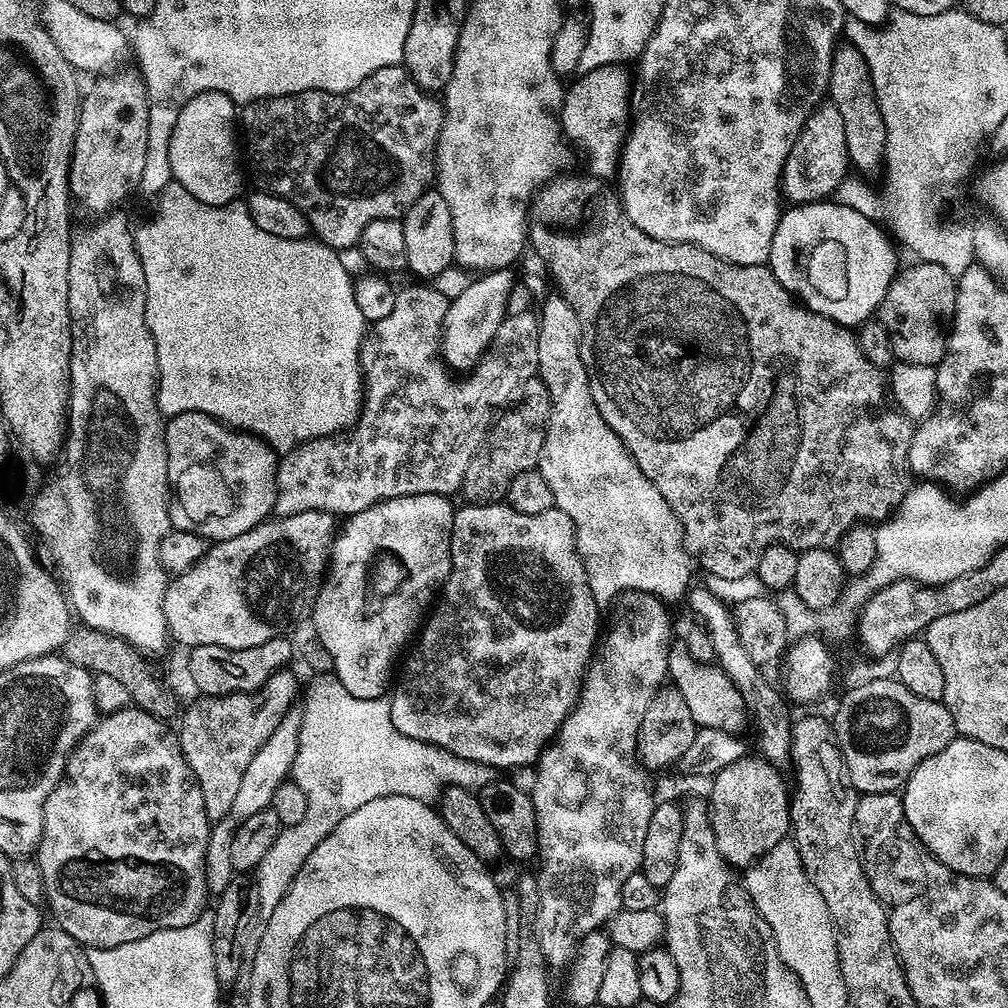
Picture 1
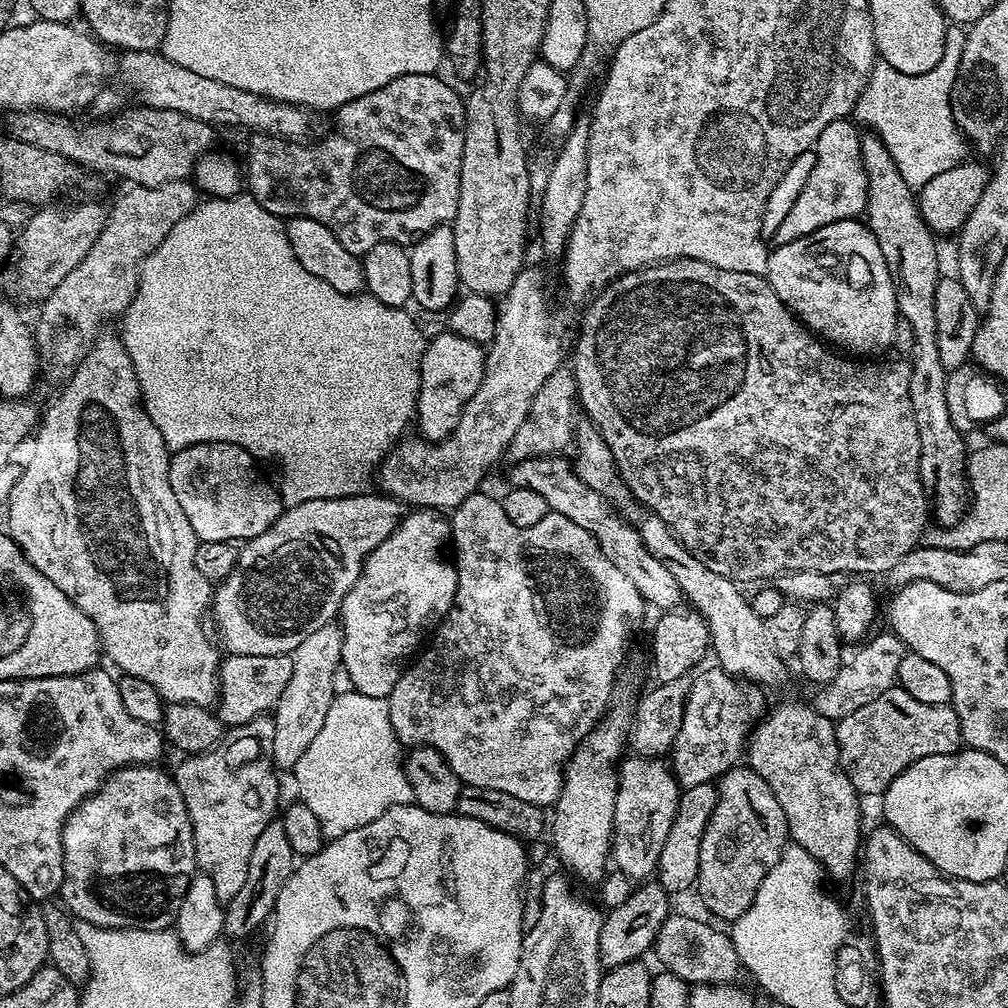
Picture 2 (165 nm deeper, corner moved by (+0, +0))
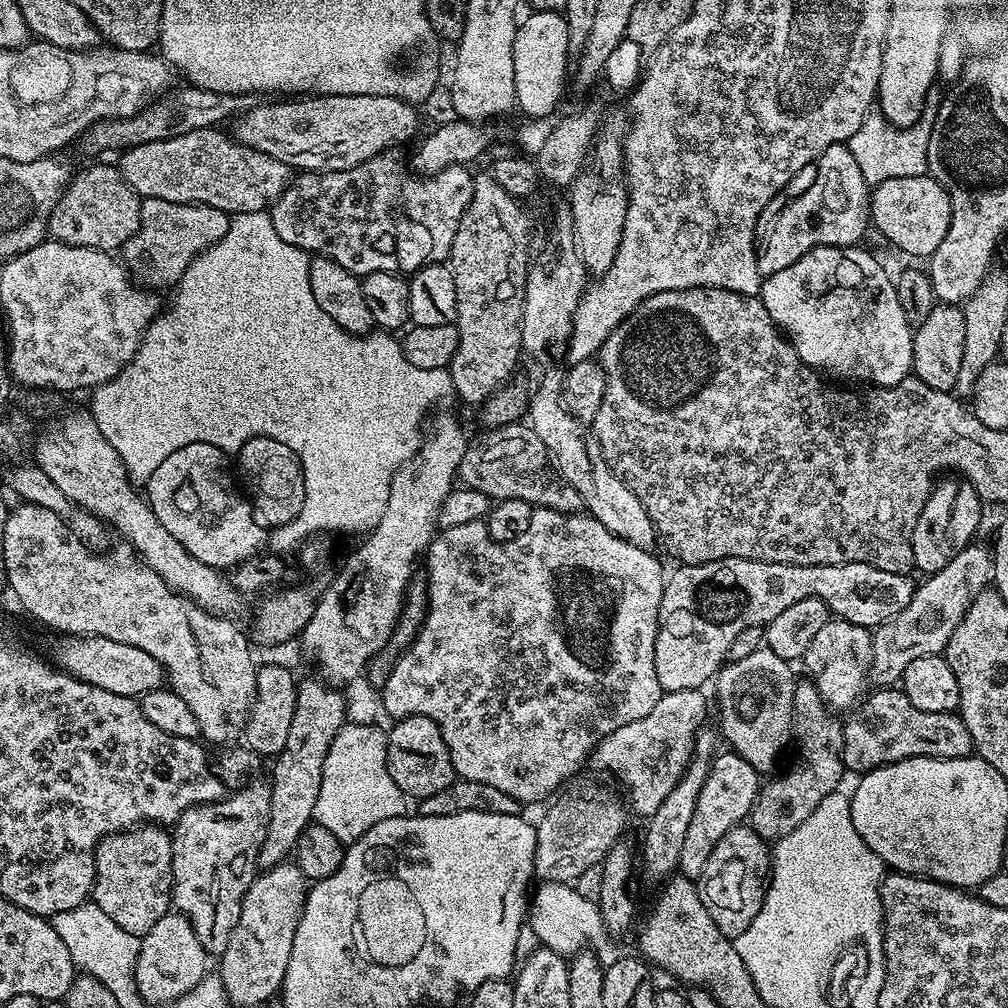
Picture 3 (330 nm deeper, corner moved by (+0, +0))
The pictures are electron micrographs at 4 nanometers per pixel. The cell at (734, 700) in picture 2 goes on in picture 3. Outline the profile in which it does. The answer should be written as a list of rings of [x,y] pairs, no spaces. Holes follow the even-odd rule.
[[[699,688],[663,693],[658,706],[654,706],[646,718],[638,718],[638,722],[630,722],[627,726],[618,726],[618,730],[614,730],[614,734],[607,736],[592,752],[590,764],[600,772],[617,776],[624,783],[628,800],[641,818],[652,816],[654,810],[662,806],[662,798],[678,786],[688,771],[696,737],[705,727],[704,719],[708,716],[704,694]]]

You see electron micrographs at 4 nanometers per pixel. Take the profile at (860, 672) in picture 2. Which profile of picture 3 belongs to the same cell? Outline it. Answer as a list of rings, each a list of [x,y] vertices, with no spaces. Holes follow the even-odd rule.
[[[973,542],[963,548],[940,572],[933,572],[915,585],[906,610],[902,610],[872,632],[872,665],[869,681],[876,686],[892,686],[903,677],[914,658],[938,656],[950,642],[950,634],[962,622],[968,608],[992,580],[992,552]]]

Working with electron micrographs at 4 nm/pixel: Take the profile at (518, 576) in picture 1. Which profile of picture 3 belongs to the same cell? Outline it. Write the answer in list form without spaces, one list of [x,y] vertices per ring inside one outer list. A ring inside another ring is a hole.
[[[536,508],[526,534],[514,538],[514,542],[494,542],[484,520],[437,531],[426,549],[427,560],[428,610],[411,644],[397,655],[400,657],[396,665],[387,669],[382,685],[383,711],[392,715],[393,721],[407,716],[425,716],[433,720],[438,730],[442,730],[442,738],[450,750],[459,779],[495,786],[502,790],[502,794],[510,794],[510,798],[524,806],[536,804],[551,792],[558,791],[586,764],[594,749],[618,730],[618,726],[638,722],[638,718],[646,718],[646,714],[658,706],[662,693],[654,670],[654,642],[658,634],[658,610],[662,606],[666,571],[656,554],[616,537],[592,515],[568,515],[558,510]]]

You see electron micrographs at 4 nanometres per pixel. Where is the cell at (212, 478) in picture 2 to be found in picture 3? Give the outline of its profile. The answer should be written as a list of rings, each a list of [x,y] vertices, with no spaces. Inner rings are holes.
[[[190,442],[190,446],[174,450],[174,454],[150,474],[146,499],[154,514],[158,514],[158,522],[162,522],[198,562],[206,562],[206,566],[231,570],[243,560],[261,555],[265,547],[266,529],[252,515],[251,503],[242,495],[230,471],[229,457],[218,446]]]

